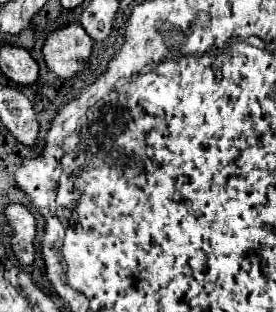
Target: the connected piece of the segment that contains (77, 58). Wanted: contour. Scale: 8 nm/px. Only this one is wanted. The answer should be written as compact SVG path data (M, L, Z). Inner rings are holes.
M78 23L58 29L46 39L44 45L46 65L54 75L62 79L72 79L84 69L84 63L92 53L92 45L94 45L92 39Z

